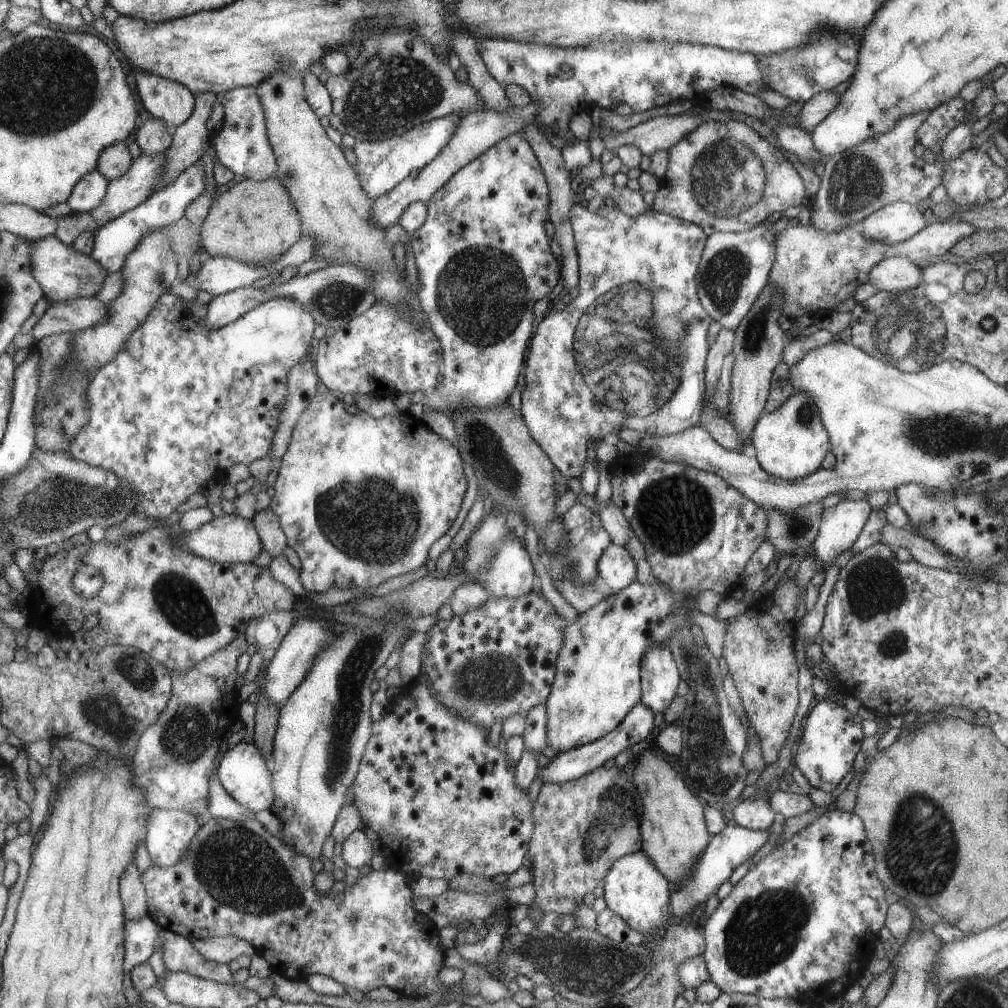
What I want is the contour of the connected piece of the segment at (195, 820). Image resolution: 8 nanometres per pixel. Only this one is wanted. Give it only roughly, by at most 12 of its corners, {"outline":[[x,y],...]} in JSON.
{"outline":[[151,809],[143,845],[153,865],[182,856],[207,814]]}

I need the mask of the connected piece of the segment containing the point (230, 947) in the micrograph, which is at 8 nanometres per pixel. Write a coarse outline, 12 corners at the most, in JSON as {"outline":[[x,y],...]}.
{"outline":[[231,935],[188,939],[205,960],[227,964],[256,950]]}

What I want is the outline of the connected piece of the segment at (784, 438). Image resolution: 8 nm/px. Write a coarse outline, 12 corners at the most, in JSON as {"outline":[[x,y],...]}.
{"outline":[[791,393],[763,412],[751,454],[792,481],[830,451],[817,405]]}

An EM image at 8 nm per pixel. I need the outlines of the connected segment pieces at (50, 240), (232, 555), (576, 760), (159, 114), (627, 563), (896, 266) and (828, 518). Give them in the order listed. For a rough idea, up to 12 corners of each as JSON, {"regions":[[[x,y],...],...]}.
{"regions":[[[55,235],[33,241],[35,278],[51,302],[95,297],[102,263]],[[213,517],[183,532],[192,553],[251,563],[262,549],[254,521]],[[639,700],[613,731],[557,753],[537,769],[564,783],[650,738],[654,712]],[[143,71],[134,78],[151,117],[175,127],[190,118],[186,85]],[[610,543],[597,562],[613,592],[636,580],[634,560]],[[887,257],[867,273],[878,291],[901,292],[921,280],[920,266]],[[841,499],[822,510],[811,544],[829,566],[854,543],[868,519],[865,499]]]}

